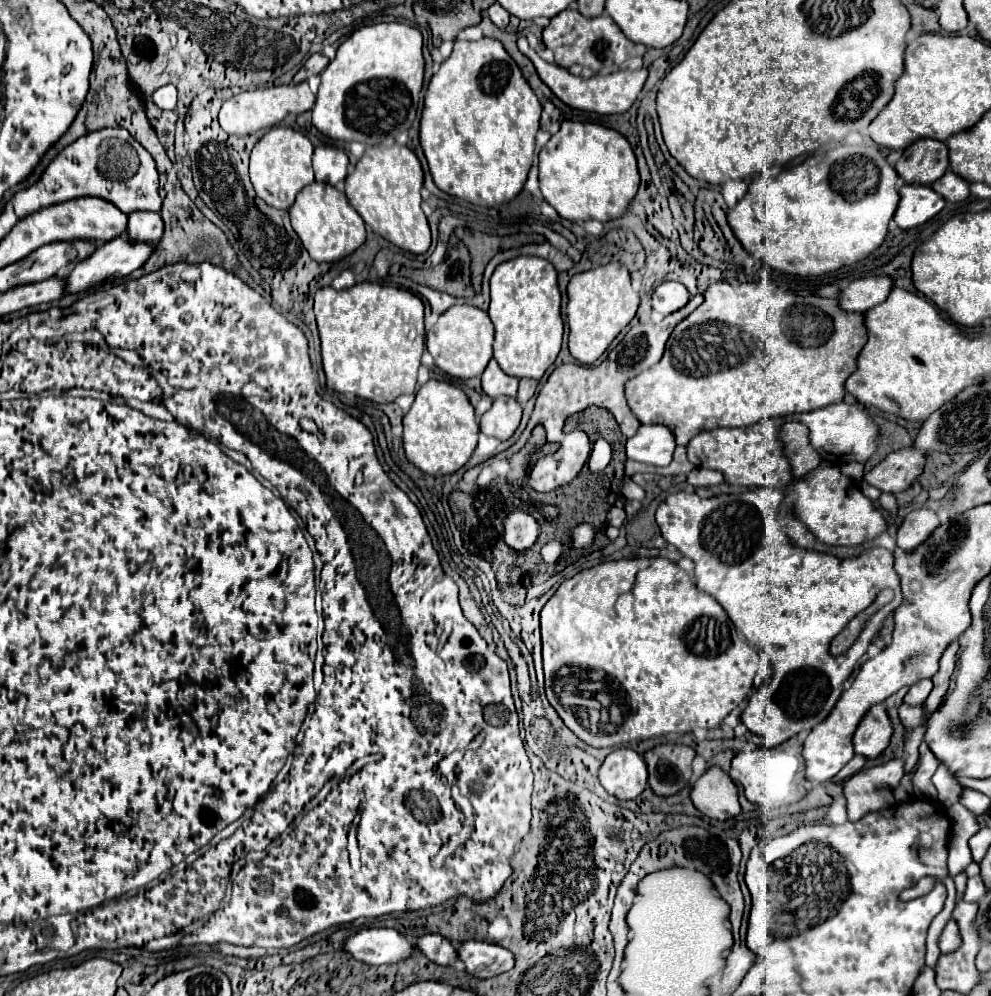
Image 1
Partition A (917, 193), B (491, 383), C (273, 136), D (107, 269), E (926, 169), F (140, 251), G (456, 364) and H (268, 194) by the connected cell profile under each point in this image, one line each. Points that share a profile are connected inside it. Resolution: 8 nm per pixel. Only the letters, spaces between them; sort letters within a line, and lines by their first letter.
A
B
C H
D F
E
G

